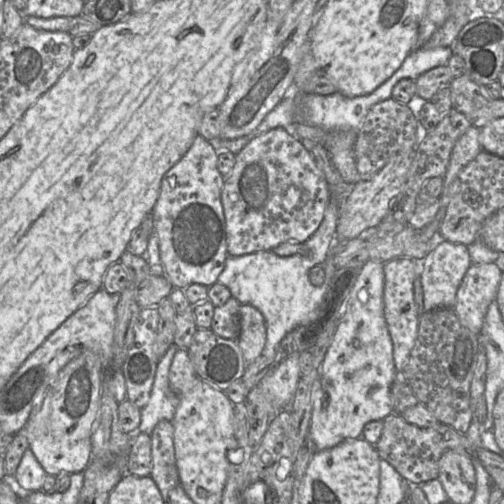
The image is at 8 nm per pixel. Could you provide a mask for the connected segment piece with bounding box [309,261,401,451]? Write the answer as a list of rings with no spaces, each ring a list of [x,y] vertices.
[[[367,261],[360,268],[332,343],[313,383],[309,432],[316,451],[361,438],[367,423],[384,420],[393,413],[392,385],[397,374],[401,373],[395,368],[393,343],[384,316],[383,264]]]

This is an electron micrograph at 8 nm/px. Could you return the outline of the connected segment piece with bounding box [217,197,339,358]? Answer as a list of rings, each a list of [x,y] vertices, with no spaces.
[[[331,197],[320,226],[304,242],[309,249],[307,255],[281,257],[273,251],[257,251],[238,257],[227,256],[217,282],[225,285],[239,303],[254,306],[264,316],[266,342],[262,351],[263,356],[274,358],[277,346],[284,336],[298,326],[322,301],[327,284],[314,286],[308,274],[311,268],[321,265],[326,260],[332,238],[337,239],[335,233],[338,217],[338,200]]]

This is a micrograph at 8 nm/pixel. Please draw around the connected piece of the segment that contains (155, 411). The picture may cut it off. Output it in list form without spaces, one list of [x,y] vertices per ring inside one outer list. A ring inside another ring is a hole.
[[[172,343],[159,359],[149,401],[141,408],[139,427],[128,433],[130,439],[135,439],[140,432],[150,435],[159,421],[173,419],[179,403],[179,395],[170,388],[169,370],[177,349],[176,344]]]

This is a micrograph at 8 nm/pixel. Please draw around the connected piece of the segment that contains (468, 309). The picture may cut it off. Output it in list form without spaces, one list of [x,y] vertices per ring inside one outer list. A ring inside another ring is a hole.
[[[495,263],[471,264],[460,284],[453,309],[474,334],[480,334],[488,308],[497,299],[502,272]]]

